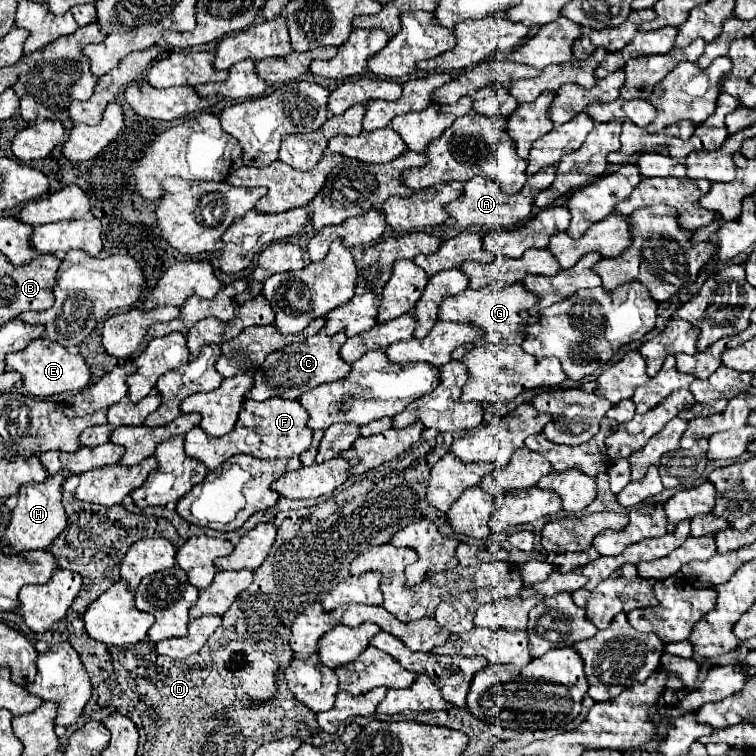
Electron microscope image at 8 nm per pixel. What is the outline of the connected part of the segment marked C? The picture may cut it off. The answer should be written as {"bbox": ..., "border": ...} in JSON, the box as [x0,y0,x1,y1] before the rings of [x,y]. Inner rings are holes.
{"bbox":[246,332,352,402],"border":[[[318,332],[312,338],[306,338],[302,342],[284,346],[282,350],[276,350],[256,370],[256,374],[254,374],[254,386],[252,386],[250,394],[246,394],[246,398],[260,400],[260,402],[268,400],[268,398],[274,398],[274,396],[288,398],[288,400],[298,400],[306,390],[316,388],[318,384],[346,378],[350,374],[350,370],[352,370],[352,364],[348,364],[346,360],[342,360],[340,354],[338,354],[338,350],[342,348],[342,344],[346,340],[348,340],[346,332],[338,332],[334,336]]]}

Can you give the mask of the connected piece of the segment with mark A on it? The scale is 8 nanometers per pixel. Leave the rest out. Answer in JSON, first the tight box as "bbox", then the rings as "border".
{"bbox":[448,178,536,230],"border":[[[472,178],[464,184],[464,194],[462,198],[454,200],[448,204],[450,218],[456,222],[458,230],[466,230],[468,226],[492,226],[492,228],[512,228],[522,224],[526,218],[532,214],[536,190],[534,188],[524,188],[518,194],[506,194],[496,182],[490,182],[490,178]]]}

